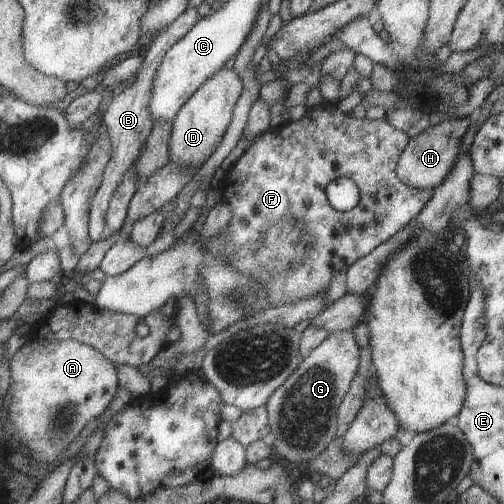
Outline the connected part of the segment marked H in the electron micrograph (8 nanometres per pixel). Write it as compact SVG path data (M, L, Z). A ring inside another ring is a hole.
M469 115L460 119L444 120L431 125L415 138L408 138L403 152L399 155L394 168L399 182L419 190L429 190L439 186L447 172L453 168L457 152L459 152L461 137L465 134L467 126L471 124Z

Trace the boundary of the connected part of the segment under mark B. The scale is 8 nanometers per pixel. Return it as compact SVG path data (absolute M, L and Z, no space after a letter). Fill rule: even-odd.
M195 7L184 10L171 24L159 31L153 36L151 43L145 49L145 56L141 64L141 68L136 72L133 83L122 88L121 93L112 97L111 103L105 108L103 116L99 122L105 124L107 132L109 132L109 142L111 142L111 160L107 162L105 170L103 170L103 178L99 184L99 190L93 195L89 208L88 235L91 242L98 242L107 238L111 234L109 226L105 224L105 212L107 212L108 202L115 190L115 186L121 182L123 174L127 172L127 168L134 166L137 155L141 150L146 136L152 128L152 118L149 114L149 98L151 98L151 86L153 86L153 78L155 71L159 68L159 63L163 60L163 55L175 42L177 42L188 30L199 20L200 16L195 12Z

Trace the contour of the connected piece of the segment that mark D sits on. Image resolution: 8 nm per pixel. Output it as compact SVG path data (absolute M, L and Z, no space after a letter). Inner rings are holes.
M219 68L179 107L173 116L167 148L173 166L199 168L220 143L232 117L232 110L241 94L241 80L232 68Z

